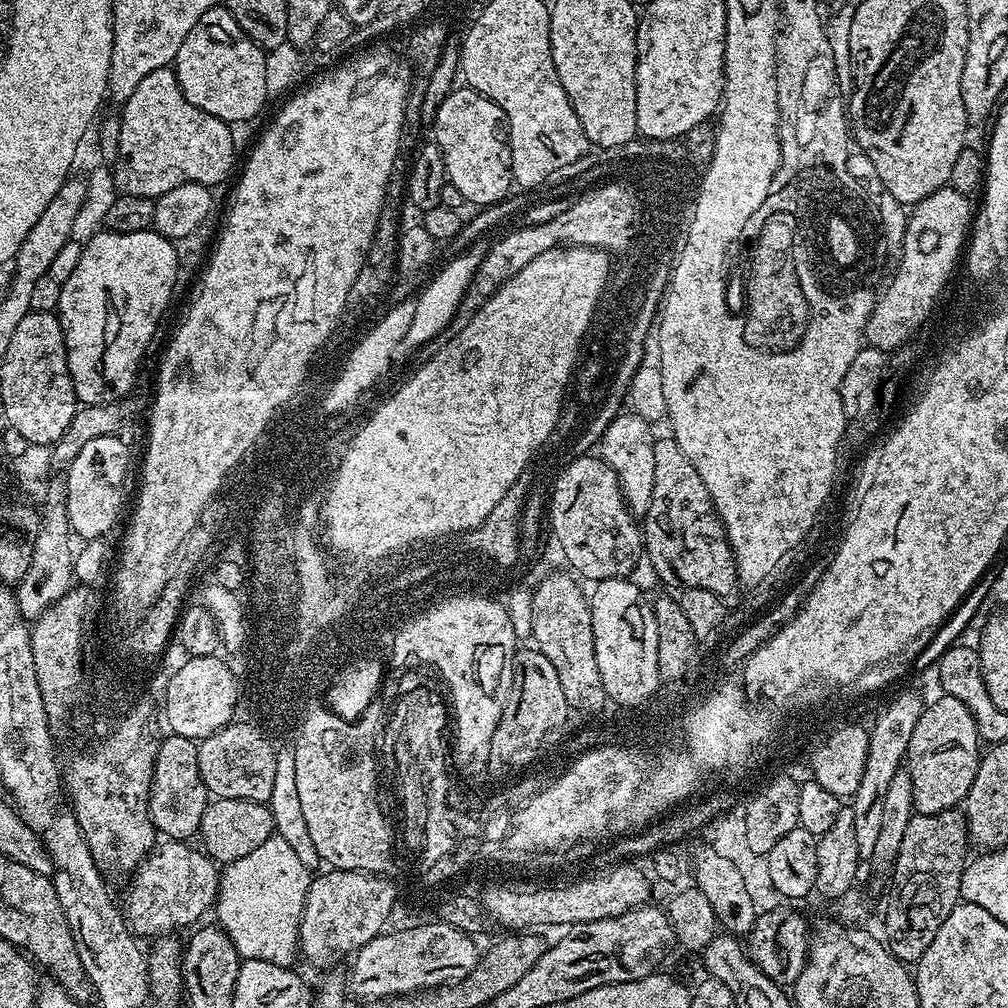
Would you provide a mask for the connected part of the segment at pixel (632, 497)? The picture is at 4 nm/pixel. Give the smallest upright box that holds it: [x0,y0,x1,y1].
[598,410,654,518]

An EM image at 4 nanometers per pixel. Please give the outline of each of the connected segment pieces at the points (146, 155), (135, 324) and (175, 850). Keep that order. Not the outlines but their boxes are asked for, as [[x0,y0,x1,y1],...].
[[114,67,236,198],[58,230,180,406],[124,839,220,938]]

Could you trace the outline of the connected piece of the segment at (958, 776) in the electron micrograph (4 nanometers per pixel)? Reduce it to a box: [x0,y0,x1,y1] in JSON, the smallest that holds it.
[906,696,982,816]

